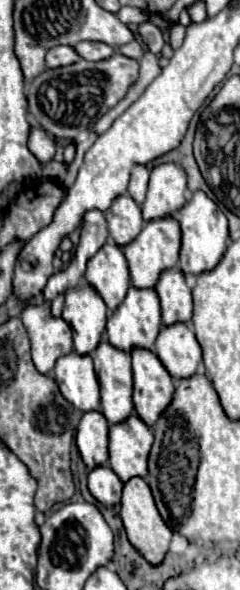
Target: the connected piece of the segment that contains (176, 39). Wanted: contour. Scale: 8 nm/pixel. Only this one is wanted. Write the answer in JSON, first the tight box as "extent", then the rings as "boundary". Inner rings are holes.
{"extent":[169,23,187,51],"boundary":[[[173,23],[171,39],[169,39],[169,45],[171,45],[171,49],[173,49],[173,51],[175,51],[175,49],[179,49],[179,45],[183,45],[183,29],[187,29],[187,27],[183,27],[181,23]]]}

